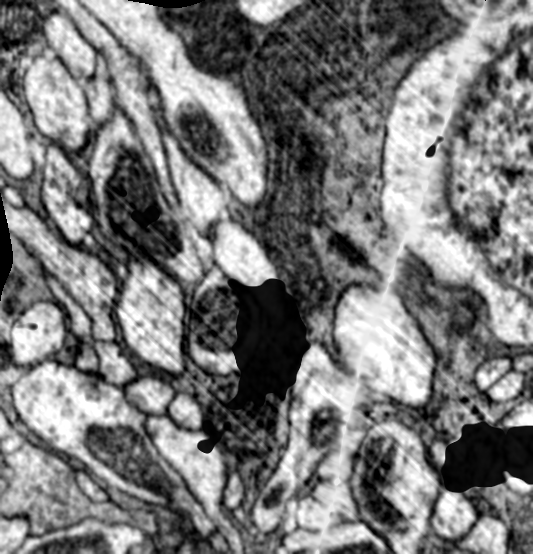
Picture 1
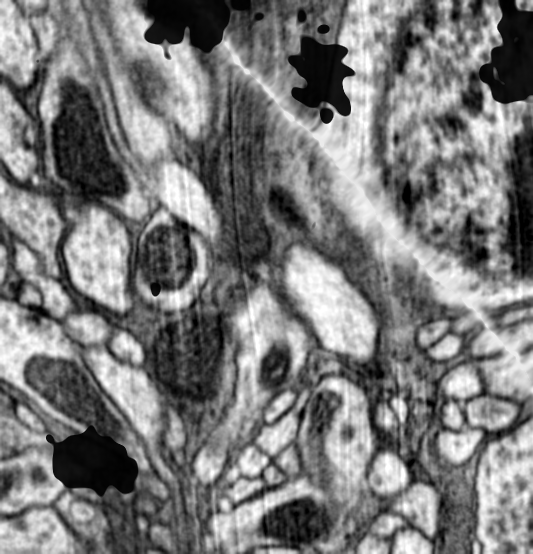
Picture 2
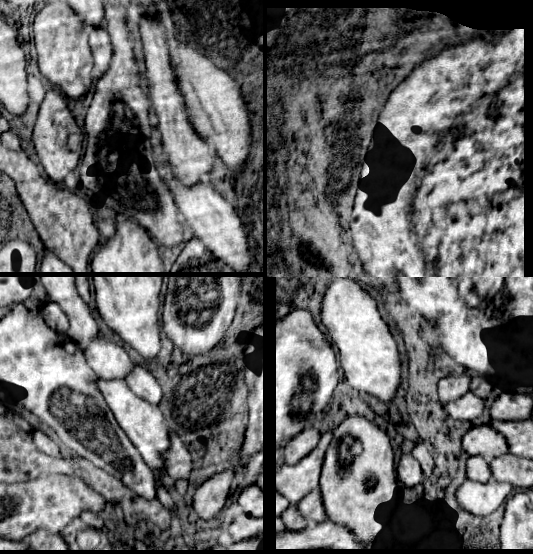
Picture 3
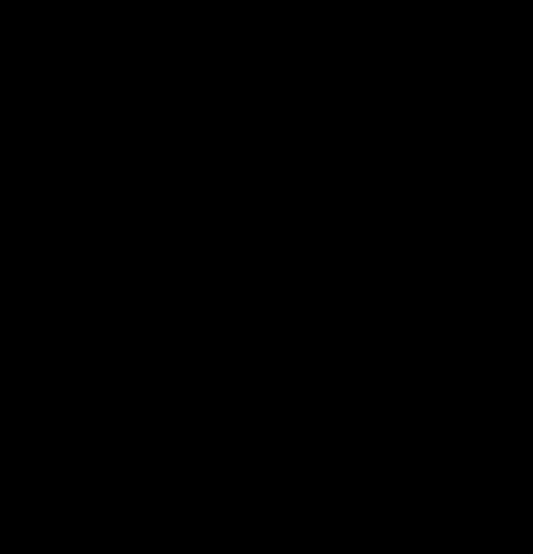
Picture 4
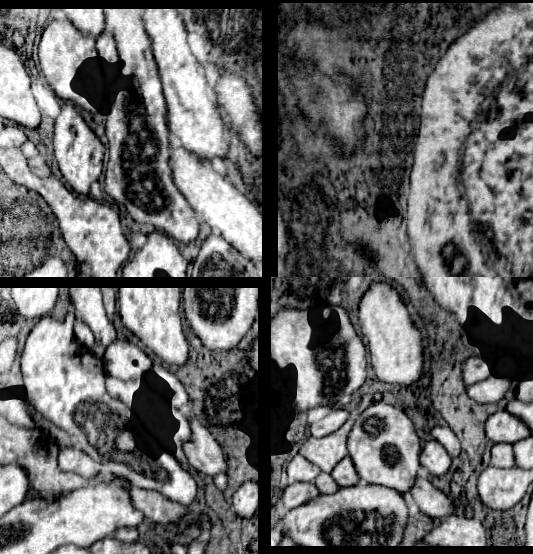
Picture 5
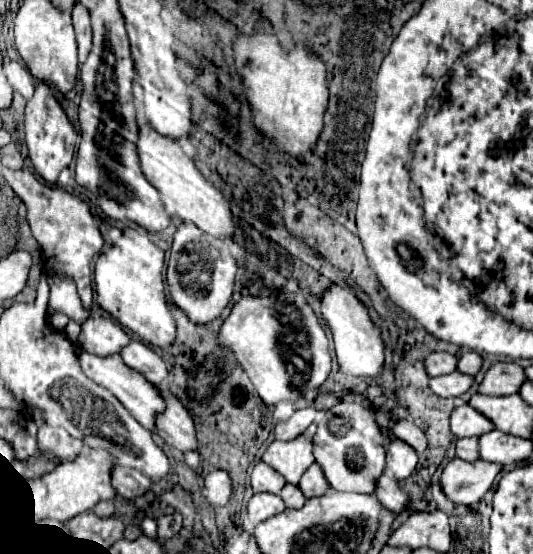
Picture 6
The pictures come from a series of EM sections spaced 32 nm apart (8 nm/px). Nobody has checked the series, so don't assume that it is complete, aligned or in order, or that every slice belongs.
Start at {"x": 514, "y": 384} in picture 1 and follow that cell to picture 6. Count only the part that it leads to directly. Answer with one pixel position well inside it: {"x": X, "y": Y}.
{"x": 453, "y": 385}

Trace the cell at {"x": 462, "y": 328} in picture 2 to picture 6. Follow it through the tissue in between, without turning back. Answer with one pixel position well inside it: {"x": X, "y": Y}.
{"x": 470, "y": 363}

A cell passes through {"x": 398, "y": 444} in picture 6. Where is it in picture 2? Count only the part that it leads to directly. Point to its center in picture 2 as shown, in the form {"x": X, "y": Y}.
{"x": 385, "y": 418}

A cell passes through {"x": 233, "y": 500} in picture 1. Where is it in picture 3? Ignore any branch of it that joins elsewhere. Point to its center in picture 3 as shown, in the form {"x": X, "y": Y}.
{"x": 177, "y": 458}

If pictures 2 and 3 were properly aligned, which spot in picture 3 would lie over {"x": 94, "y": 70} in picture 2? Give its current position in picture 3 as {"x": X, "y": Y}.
{"x": 144, "y": 97}

